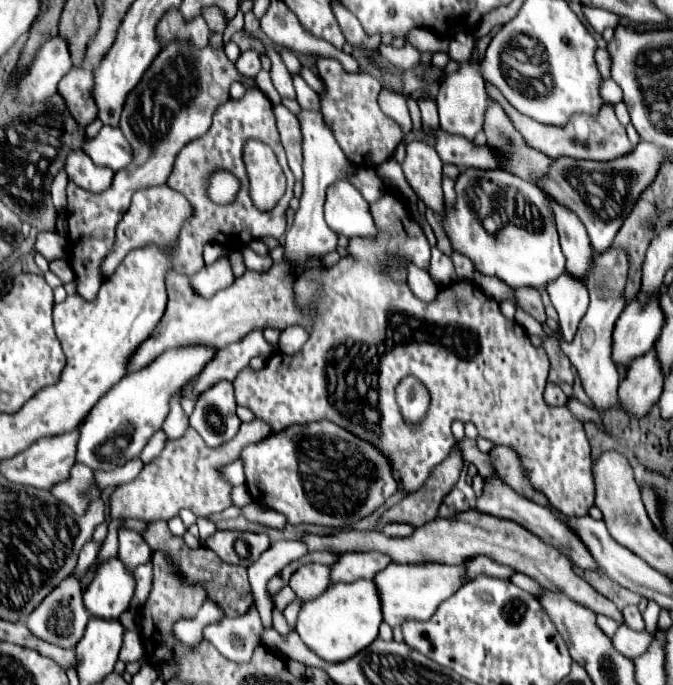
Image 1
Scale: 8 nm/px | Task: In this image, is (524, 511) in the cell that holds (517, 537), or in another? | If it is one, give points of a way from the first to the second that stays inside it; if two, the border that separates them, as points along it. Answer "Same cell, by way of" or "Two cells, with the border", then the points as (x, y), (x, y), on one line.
Two cells, with the border (475, 509), (491, 516), (497, 516), (497, 518), (514, 520), (514, 523), (520, 524), (529, 532), (539, 536), (547, 544), (567, 552), (568, 557)

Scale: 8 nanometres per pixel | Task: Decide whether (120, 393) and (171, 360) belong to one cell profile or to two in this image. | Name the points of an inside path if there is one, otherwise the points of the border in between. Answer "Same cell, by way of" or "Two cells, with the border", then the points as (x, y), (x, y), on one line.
Same cell, by way of (145, 385)

